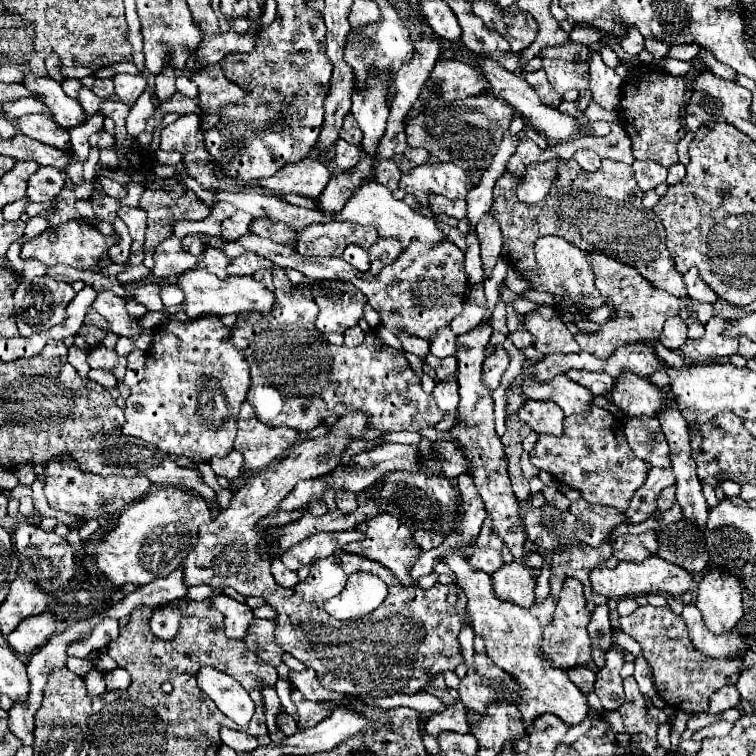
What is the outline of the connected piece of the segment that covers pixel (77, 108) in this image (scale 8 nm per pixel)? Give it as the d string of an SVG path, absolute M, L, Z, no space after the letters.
M27 75L25 77L25 87L33 89L33 93L41 95L41 101L53 111L57 125L61 125L65 129L73 129L73 127L85 123L87 115L83 111L83 107L79 105L79 101L69 97L61 89L61 85L57 81L53 81L51 77Z

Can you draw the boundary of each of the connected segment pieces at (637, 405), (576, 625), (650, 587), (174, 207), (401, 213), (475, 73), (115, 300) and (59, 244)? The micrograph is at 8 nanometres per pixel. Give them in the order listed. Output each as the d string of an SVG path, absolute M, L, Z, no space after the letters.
M625 371L615 379L613 405L619 407L627 417L655 417L655 413L667 405L667 397L671 397L669 391L655 387L645 377L631 371Z
M565 579L563 589L559 593L557 609L553 615L553 621L545 625L543 629L543 641L541 641L541 657L549 665L555 665L557 669L569 669L575 665L585 665L591 659L591 637L587 635L587 625L589 625L591 613L585 607L585 595L583 595L583 585L577 579Z
M657 555L645 559L643 563L621 561L615 569L593 569L591 571L591 583L593 583L595 593L601 593L609 599L635 597L641 593L667 593L667 595L679 597L679 595L693 589L693 577L689 573L685 573L681 567L677 567L669 561L661 561Z
M145 189L141 195L139 207L147 211L147 233L145 233L145 267L153 267L153 251L155 247L173 235L173 223L177 221L203 221L209 215L209 207L197 199L197 195L187 189L181 201L169 199L167 193L155 193L153 189Z
M373 179L367 181L361 189L357 189L353 193L353 197L345 203L343 221L351 221L351 223L359 223L359 225L373 225L377 229L379 237L385 237L385 239L395 237L403 243L403 249L407 249L413 239L417 239L429 247L435 247L439 241L445 241L445 233L437 227L435 219L427 219L427 217L415 213L403 201L393 199L391 191Z
M437 61L427 83L437 81L441 89L441 97L429 101L429 109L439 103L449 103L455 99L465 99L469 95L479 95L489 91L489 81L483 75L483 69L469 67L459 61Z
M103 291L95 297L93 309L97 309L97 313L101 313L105 317L105 321L109 323L109 329L115 335L129 337L135 343L135 347L141 351L147 351L151 347L153 331L143 329L135 317L127 315L125 299L113 295L111 291Z
M67 221L67 225L61 225L61 229L45 231L39 237L23 243L21 257L23 259L37 259L47 267L57 265L57 263L65 263L65 265L71 265L71 267L77 267L77 269L87 269L91 265L97 265L97 261L101 257L105 257L107 249L115 243L119 243L119 237L101 235L95 227L91 227L83 221Z

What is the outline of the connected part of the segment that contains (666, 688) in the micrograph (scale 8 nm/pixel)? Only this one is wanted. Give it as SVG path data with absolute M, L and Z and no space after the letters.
M637 607L631 615L619 619L621 631L633 637L643 651L655 679L657 695L673 709L685 713L701 713L709 709L709 697L725 685L733 685L743 671L743 659L713 659L693 649L687 627L681 617L673 615L669 607Z

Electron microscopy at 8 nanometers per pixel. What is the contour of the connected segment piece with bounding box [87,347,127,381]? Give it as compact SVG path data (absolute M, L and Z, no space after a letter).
M97 347L93 353L89 353L87 357L89 365L93 369L107 369L111 371L117 381L123 381L125 377L125 369L127 369L127 359L125 357L119 357L115 351L111 349L105 349L105 347Z

